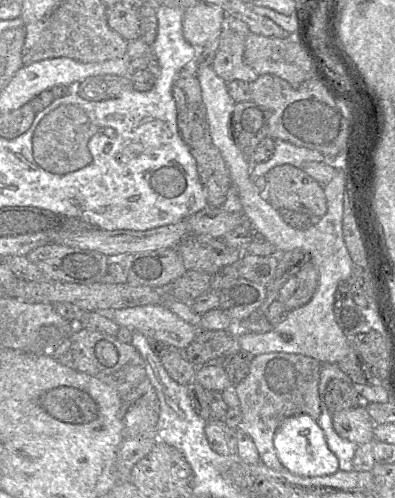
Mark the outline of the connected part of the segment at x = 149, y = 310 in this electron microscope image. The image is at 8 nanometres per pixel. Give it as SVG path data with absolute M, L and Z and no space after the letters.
M145 305L112 311L112 320L120 327L136 331L148 339L167 343L183 351L198 330L164 305Z

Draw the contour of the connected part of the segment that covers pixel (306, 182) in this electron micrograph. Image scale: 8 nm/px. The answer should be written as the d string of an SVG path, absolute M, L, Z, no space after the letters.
M289 164L267 172L268 201L276 209L289 209L319 220L327 211L324 186L302 169Z

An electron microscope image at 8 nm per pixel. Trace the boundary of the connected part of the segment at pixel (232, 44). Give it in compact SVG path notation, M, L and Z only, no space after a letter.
M223 28L219 36L219 47L212 62L215 73L226 83L233 80L253 82L258 74L243 60L246 36L235 30Z

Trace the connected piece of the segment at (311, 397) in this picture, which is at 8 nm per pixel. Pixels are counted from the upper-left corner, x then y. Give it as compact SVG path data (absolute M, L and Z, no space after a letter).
M273 352L253 357L245 379L233 387L242 411L240 428L253 440L260 462L272 470L281 470L274 448L274 435L280 424L297 414L308 414L318 420L321 414L319 381L322 364L301 354Z

